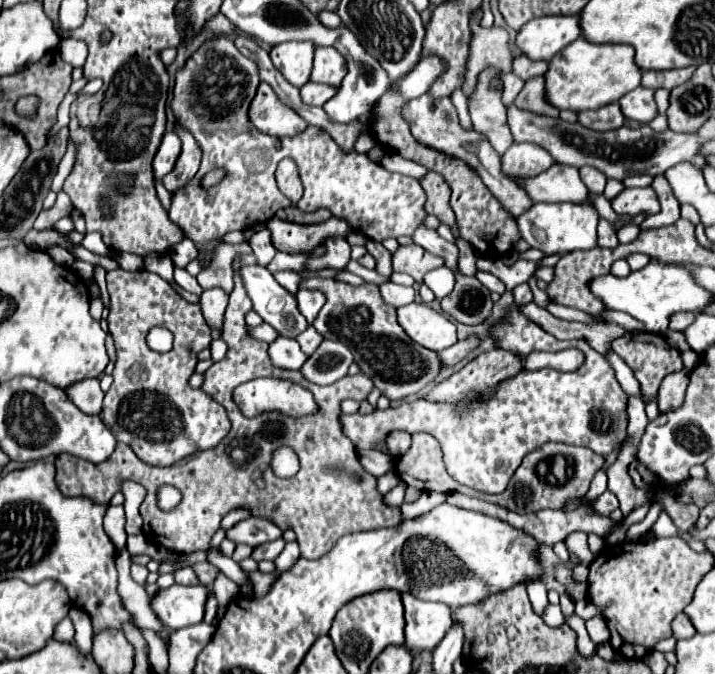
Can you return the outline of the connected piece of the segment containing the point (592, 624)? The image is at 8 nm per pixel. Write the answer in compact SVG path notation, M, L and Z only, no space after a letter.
M593 617L585 623L587 631L589 631L589 637L595 645L601 645L601 643L607 643L609 641L609 629L605 625L605 621L601 617Z

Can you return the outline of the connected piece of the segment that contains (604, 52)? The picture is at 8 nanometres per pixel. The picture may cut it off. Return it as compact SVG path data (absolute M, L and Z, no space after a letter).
M583 37L561 49L549 63L549 71L545 73L545 91L547 91L547 101L555 105L557 109L571 109L575 113L585 111L585 109L599 109L601 105L609 105L619 101L625 93L631 89L639 87L641 81L641 69L635 63L635 49L631 45L617 45L617 43L591 43Z

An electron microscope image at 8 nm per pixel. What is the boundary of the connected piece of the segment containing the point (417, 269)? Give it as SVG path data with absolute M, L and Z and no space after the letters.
M405 245L399 247L393 255L391 255L391 263L393 263L393 271L399 273L409 273L417 283L423 281L423 275L431 269L441 267L445 261L441 257L435 257L431 253L427 253L425 249L421 249L419 245Z

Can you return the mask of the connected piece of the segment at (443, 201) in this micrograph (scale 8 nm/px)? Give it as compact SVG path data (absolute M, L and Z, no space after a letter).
M429 171L423 179L419 179L421 187L425 189L425 211L429 215L437 215L441 219L441 223L447 223L453 229L453 235L457 233L455 229L455 213L449 205L449 197L451 197L451 189L447 185L447 181L439 175Z

